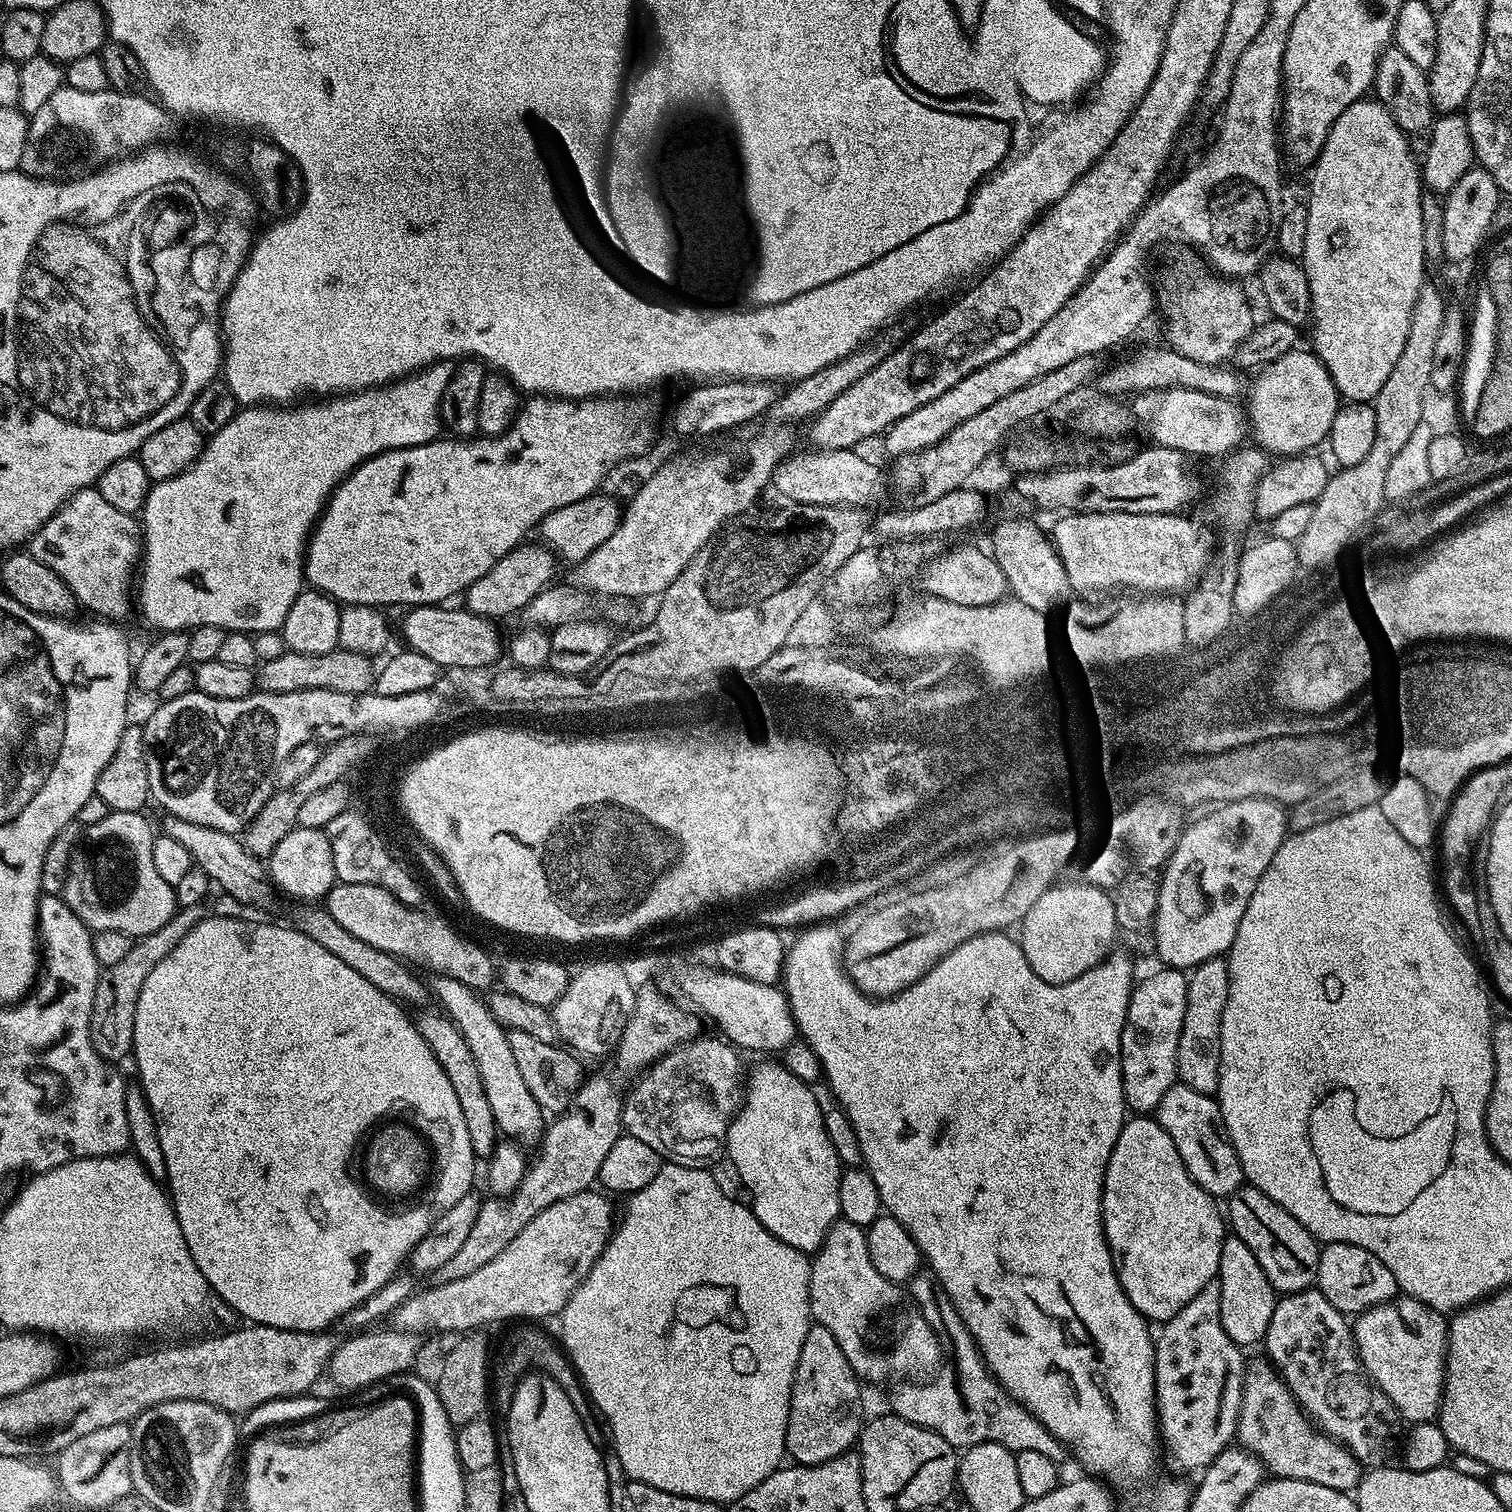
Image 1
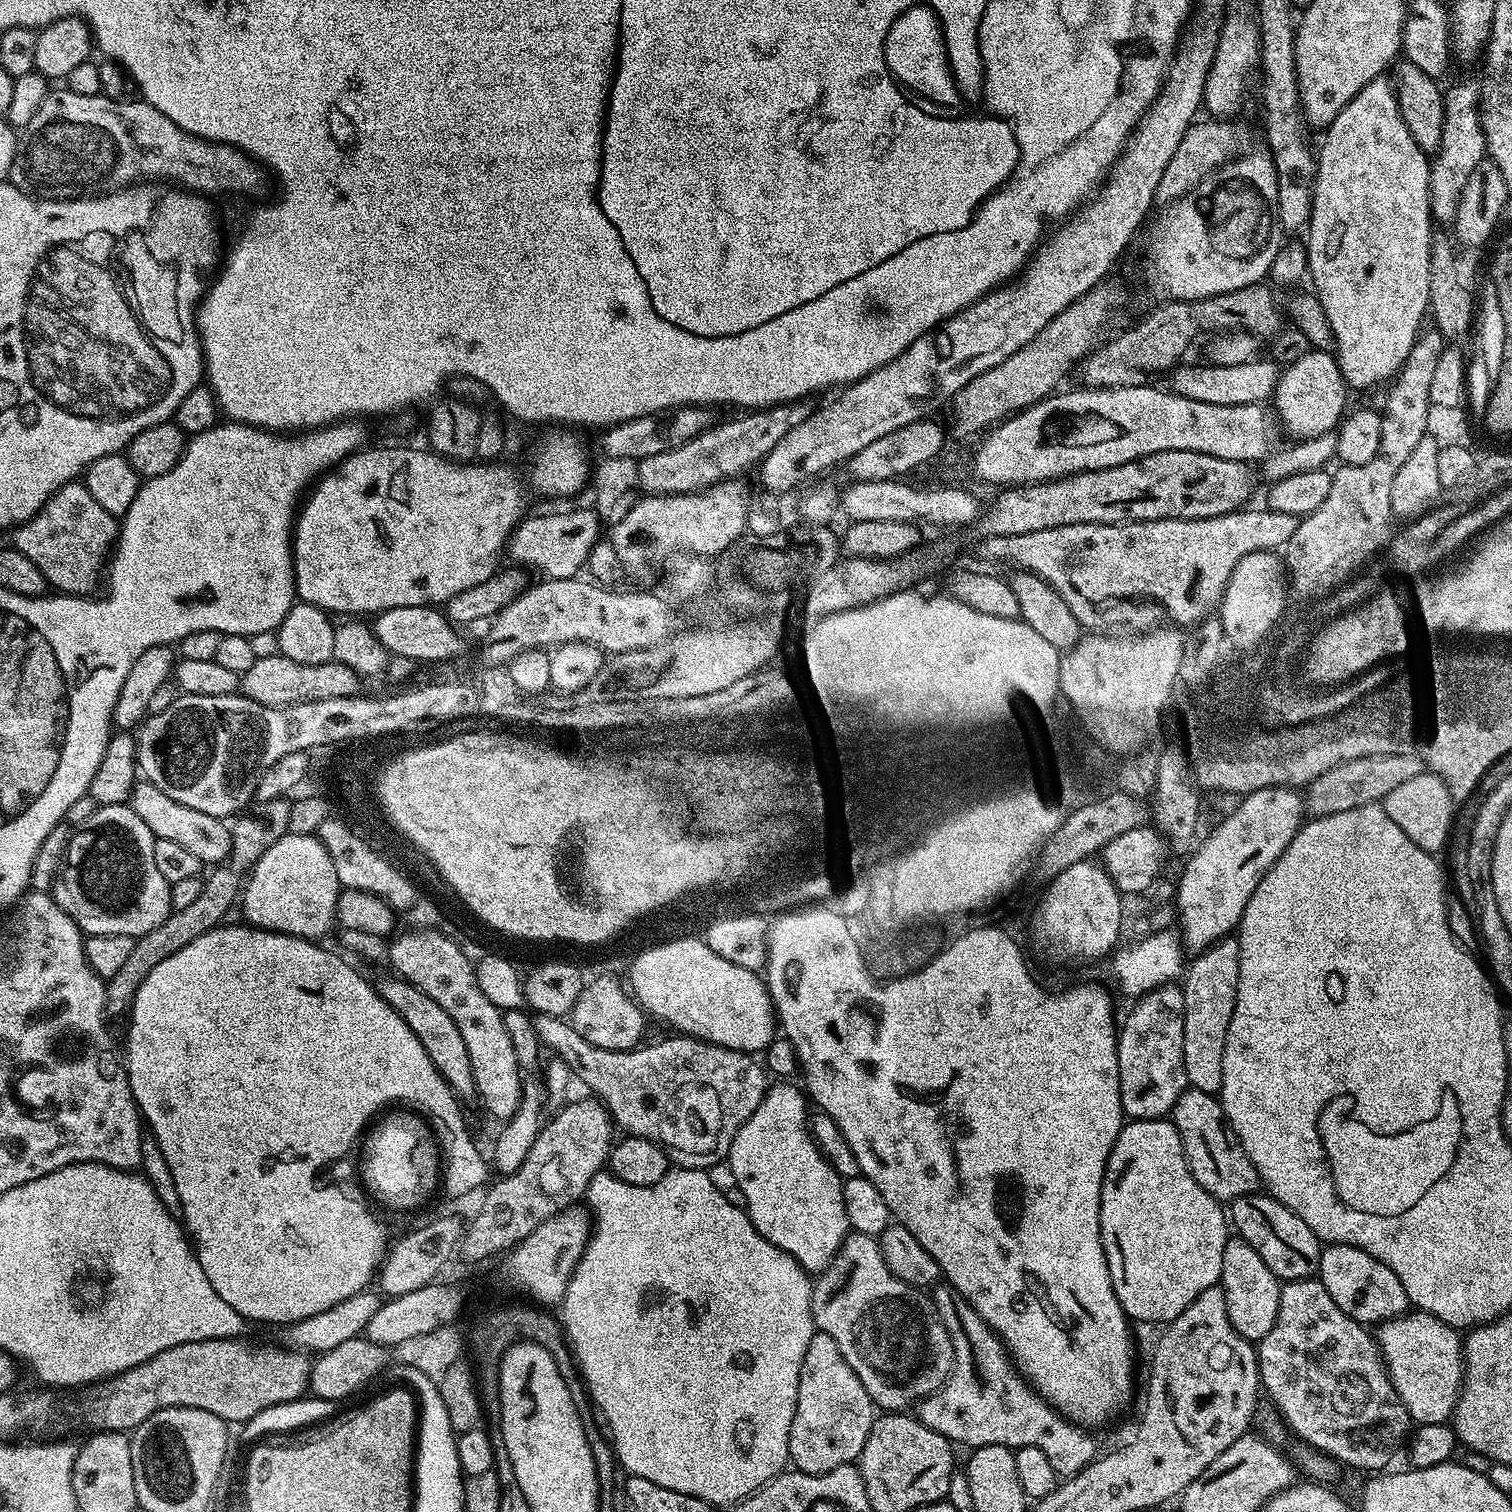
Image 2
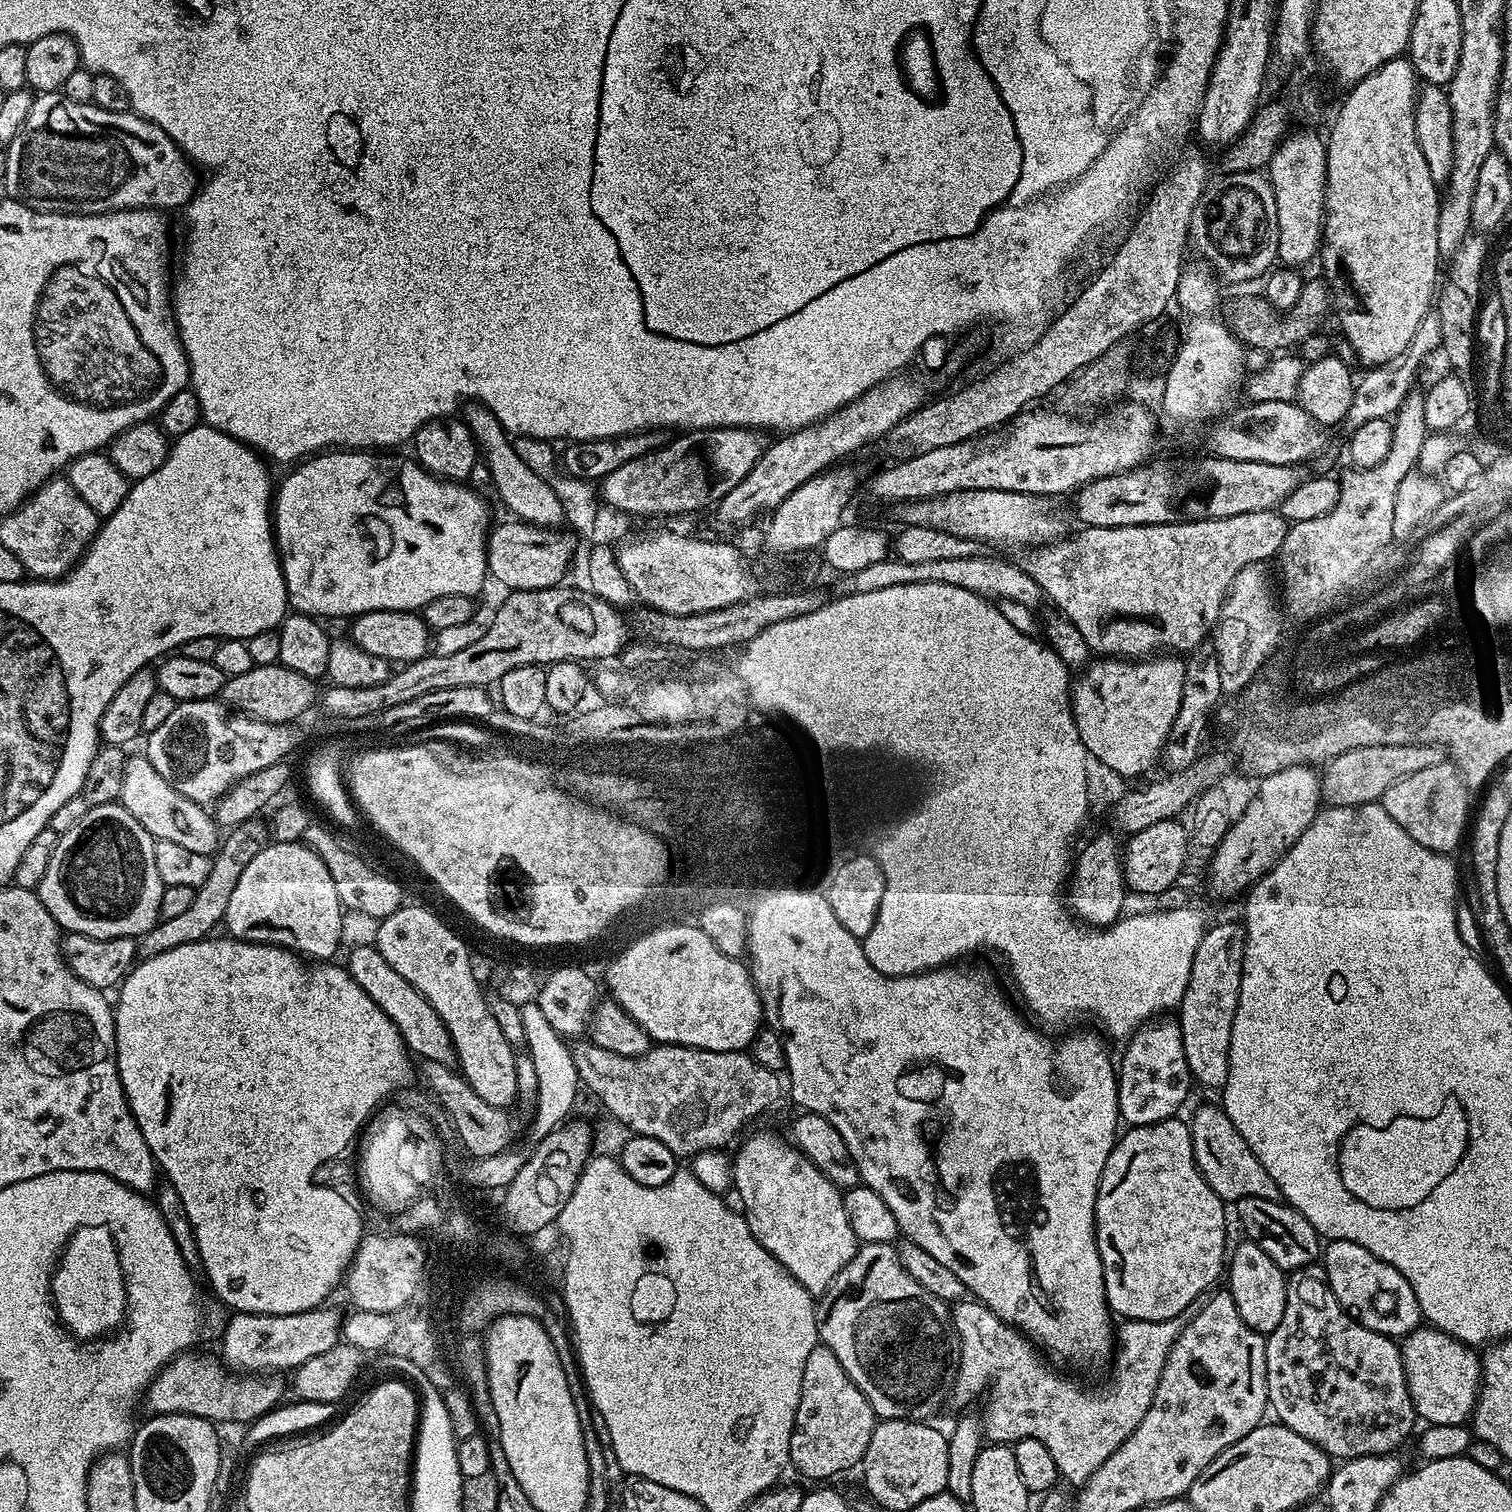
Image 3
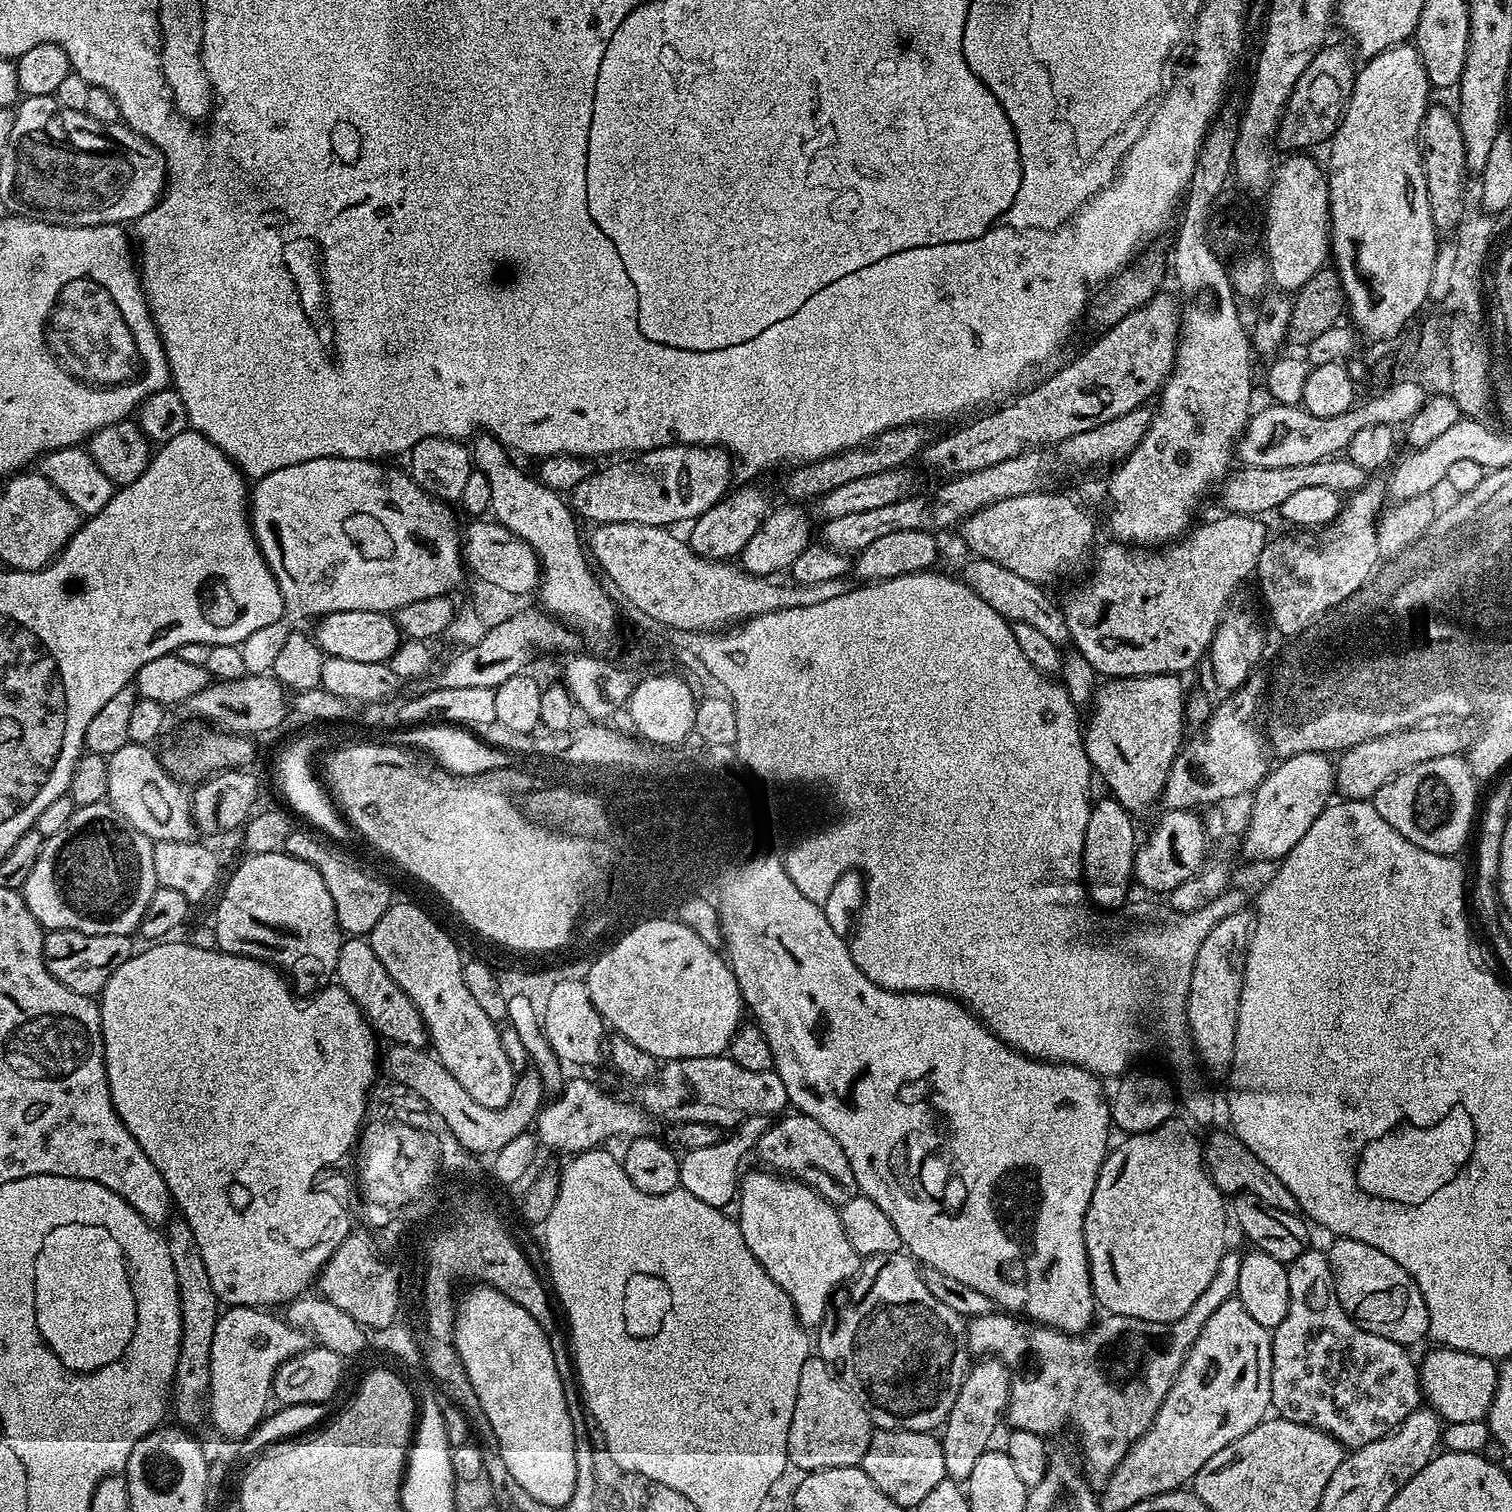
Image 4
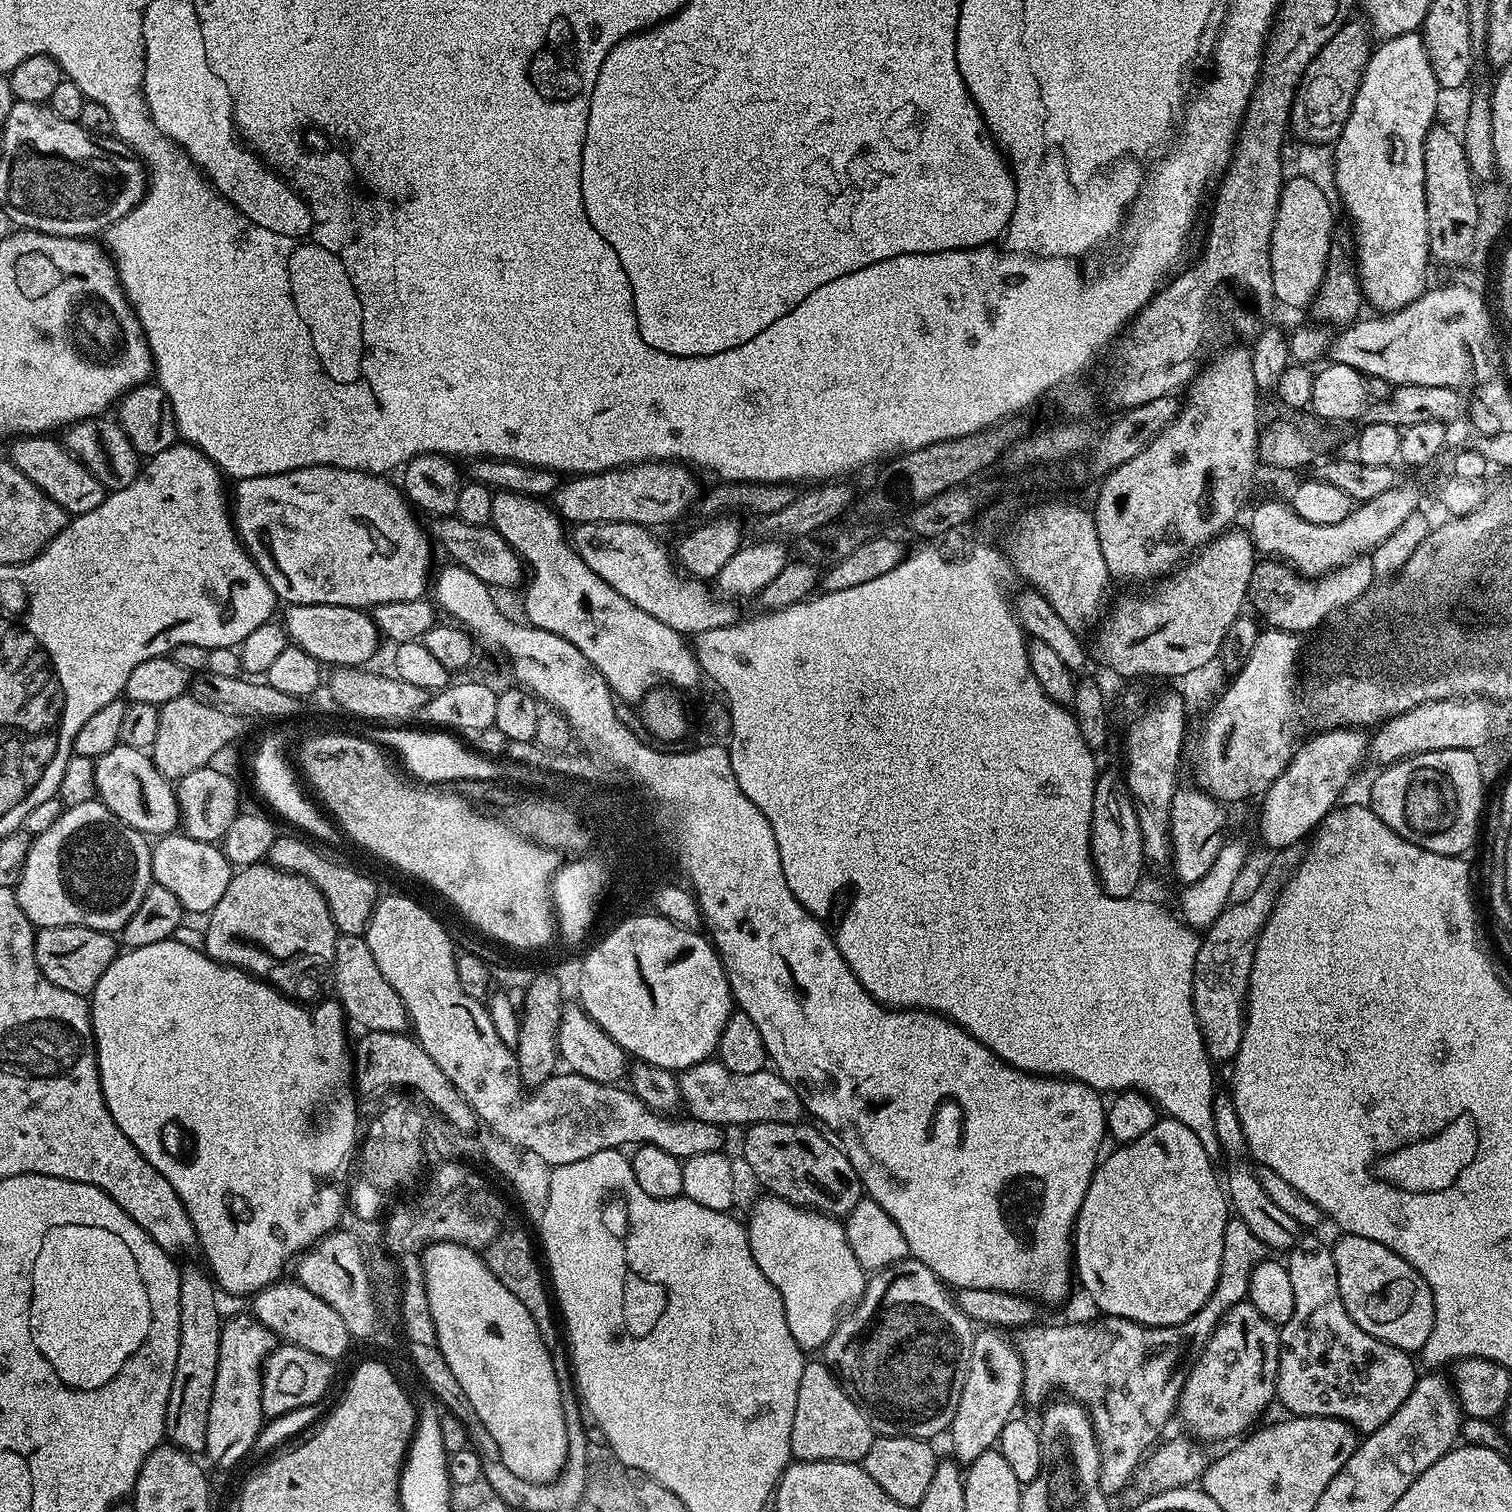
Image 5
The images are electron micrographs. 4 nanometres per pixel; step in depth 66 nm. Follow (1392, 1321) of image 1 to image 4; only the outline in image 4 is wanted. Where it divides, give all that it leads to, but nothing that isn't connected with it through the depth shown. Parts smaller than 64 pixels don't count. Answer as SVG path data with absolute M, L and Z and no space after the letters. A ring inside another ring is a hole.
M1443 1346L1433 1349L1418 1368L1420 1387L1427 1403L1449 1424L1484 1420L1494 1402L1497 1365L1484 1356L1475 1356L1469 1352L1459 1352Z

